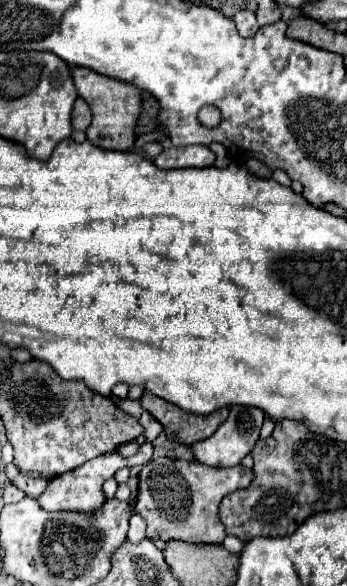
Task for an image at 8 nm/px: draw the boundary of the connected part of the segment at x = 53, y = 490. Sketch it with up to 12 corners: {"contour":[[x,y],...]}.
{"contour":[[118,454],[92,458],[52,478],[38,496],[46,512],[92,516],[102,484],[126,466]]}

